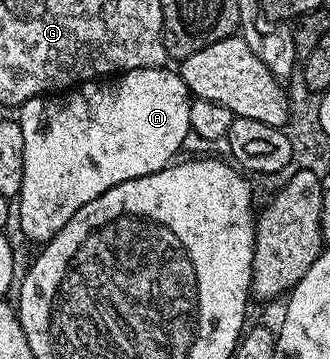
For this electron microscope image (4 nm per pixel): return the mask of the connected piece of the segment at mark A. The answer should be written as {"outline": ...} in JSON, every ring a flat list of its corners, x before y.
{"outline":[[155,66,154,68,126,70,123,74,113,77,111,80,81,82,79,86,69,89,67,92,57,93,55,96,31,98,26,100,23,106,19,107,18,114,20,115,18,115,18,121,22,128,22,140,24,141,22,188,18,199,18,205,20,205,20,230,30,241,36,242,35,244,49,242,66,224,66,220,70,220,70,216,74,216,74,212,78,212,78,208,90,204,90,200,102,196,102,192,106,192,126,180,134,180,135,178,141,178,147,174,163,170,165,166,169,165,177,157,175,154,179,152,180,145,187,140,188,136,190,137,190,110,193,97,188,93,188,86,182,81,179,73,175,69,168,69]]}

